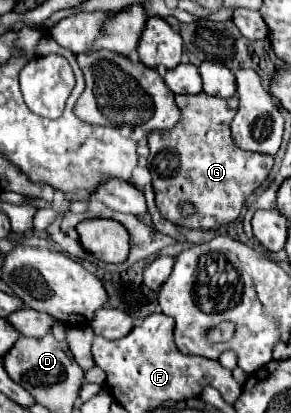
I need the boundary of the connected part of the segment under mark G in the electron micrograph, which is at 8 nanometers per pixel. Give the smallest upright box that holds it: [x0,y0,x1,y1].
[148,92,274,228]

